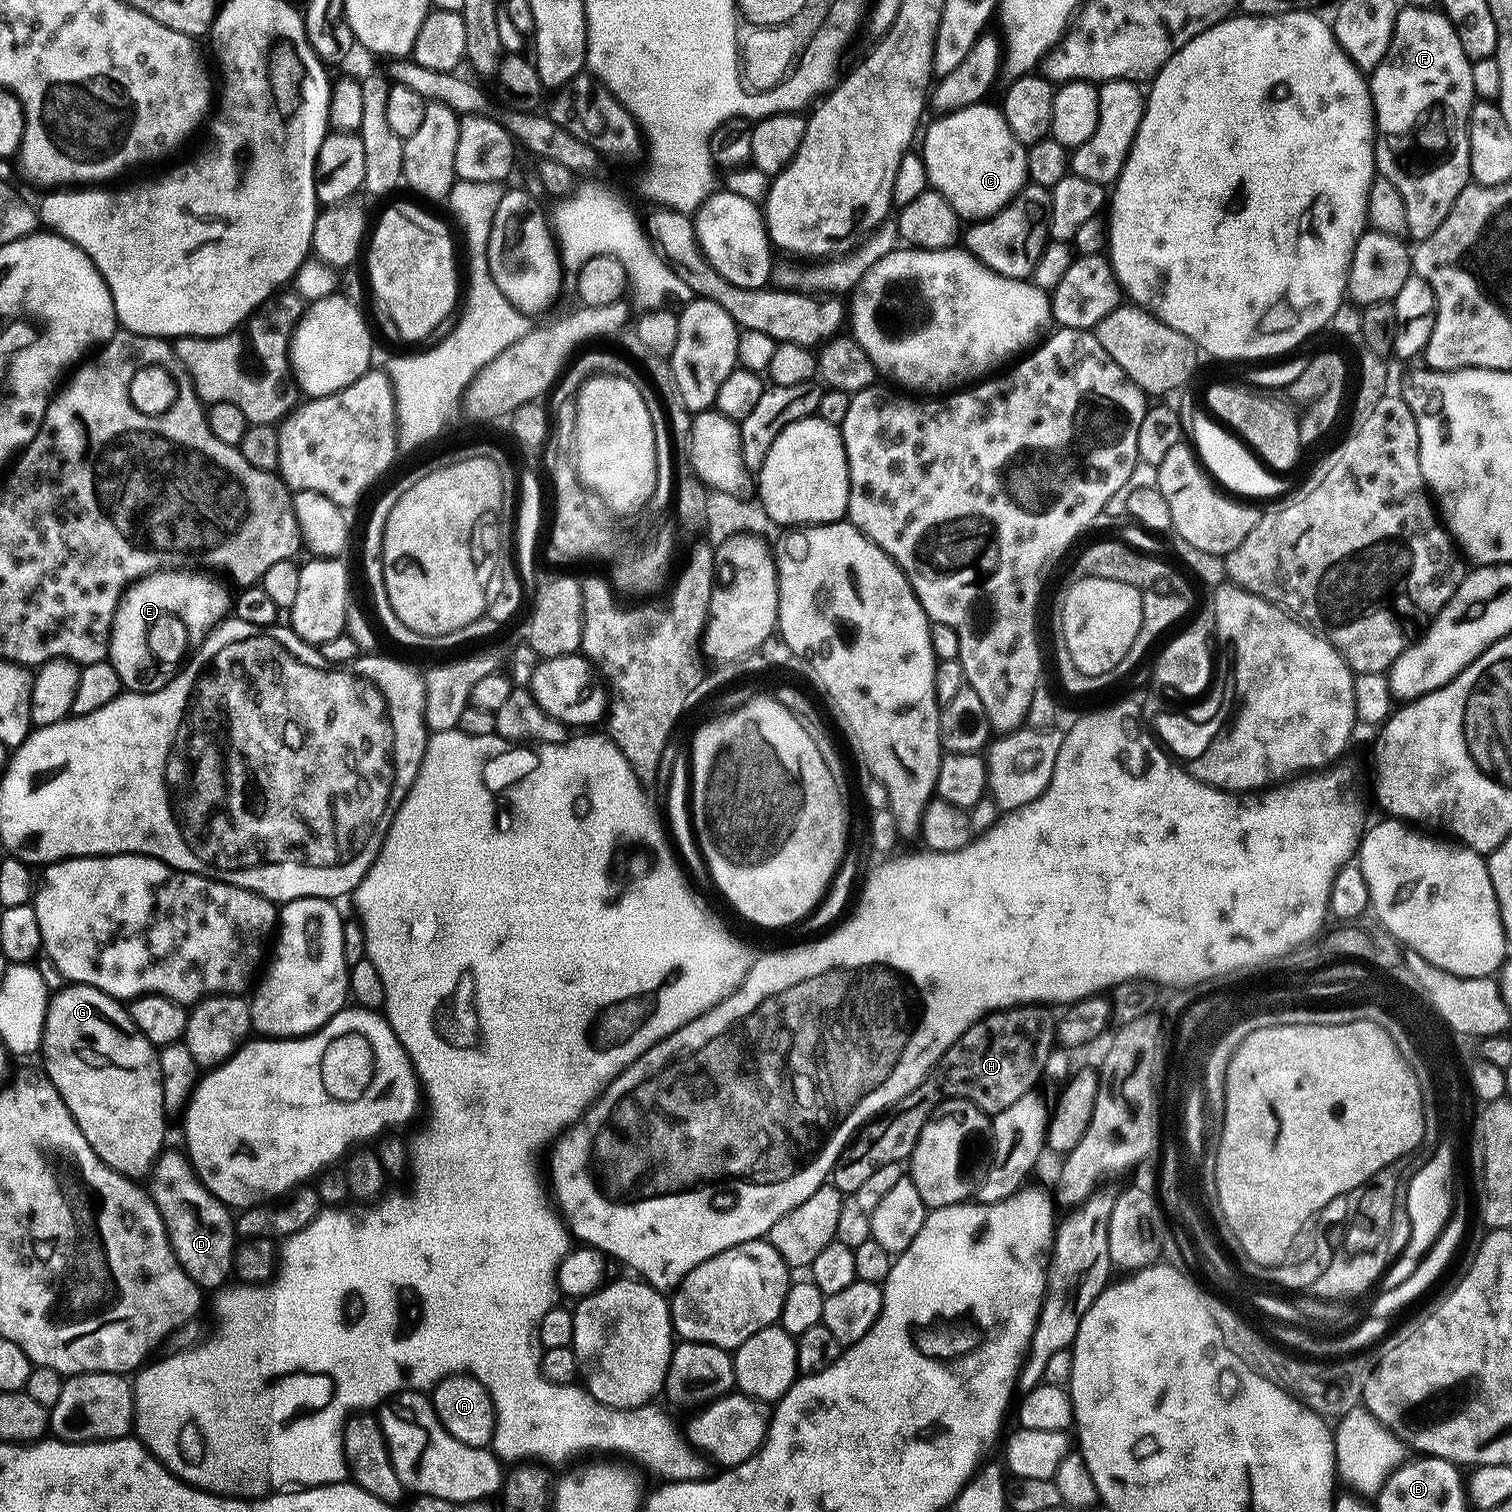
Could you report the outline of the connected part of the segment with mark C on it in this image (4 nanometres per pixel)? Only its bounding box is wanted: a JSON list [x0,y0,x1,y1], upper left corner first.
[922,103,1029,222]

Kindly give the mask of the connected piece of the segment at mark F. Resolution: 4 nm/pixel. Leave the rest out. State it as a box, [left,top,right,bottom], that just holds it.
[1368,7,1478,242]

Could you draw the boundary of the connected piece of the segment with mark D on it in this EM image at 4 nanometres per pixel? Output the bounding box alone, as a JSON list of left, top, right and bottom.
[150,1152,238,1290]

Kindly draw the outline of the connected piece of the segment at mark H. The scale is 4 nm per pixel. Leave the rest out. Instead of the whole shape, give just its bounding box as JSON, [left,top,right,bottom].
[830,1004,1057,1194]

